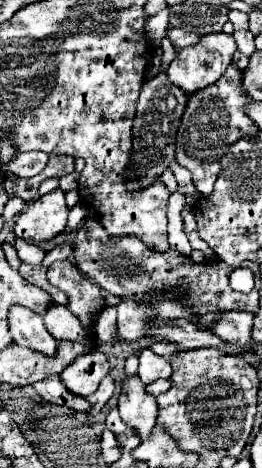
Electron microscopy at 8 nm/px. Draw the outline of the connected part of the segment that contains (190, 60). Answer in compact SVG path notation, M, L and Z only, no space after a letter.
M206 34L200 38L200 42L196 46L182 48L176 54L176 58L170 62L170 66L166 70L168 78L172 84L182 88L186 94L194 94L196 90L200 90L208 84L214 84L224 74L224 70L232 62L234 52L236 52L236 42L234 42L232 34Z

